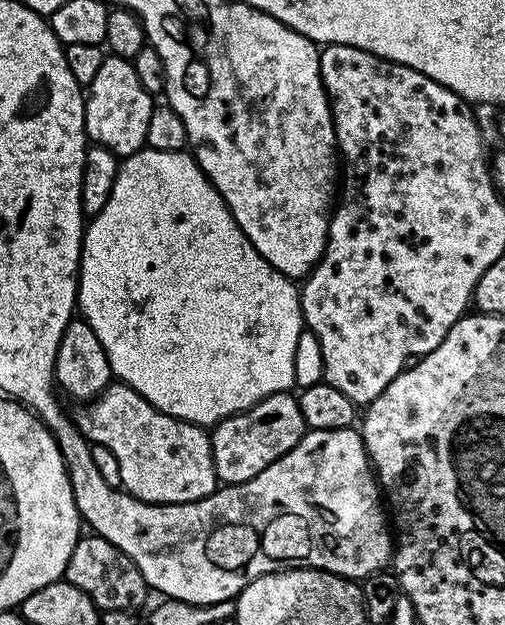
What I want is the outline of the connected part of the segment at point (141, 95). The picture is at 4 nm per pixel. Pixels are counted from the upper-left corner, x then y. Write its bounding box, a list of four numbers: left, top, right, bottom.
[84,56,153,156]

